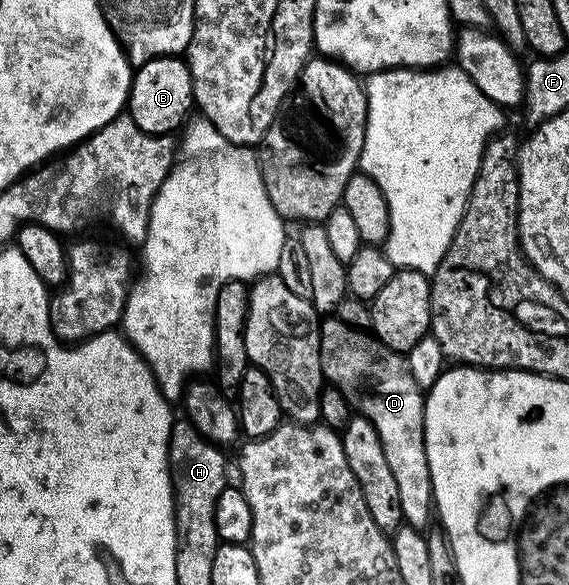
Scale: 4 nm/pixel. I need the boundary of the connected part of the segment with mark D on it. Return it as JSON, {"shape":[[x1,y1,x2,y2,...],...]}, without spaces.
{"shape":[[326,319,320,328,323,378,342,392,351,406,372,423,395,479,402,520,412,529,425,530,431,524,434,505,434,488,426,454,426,407,423,390,413,381,407,358,394,353,373,336,348,327,343,321]]}

